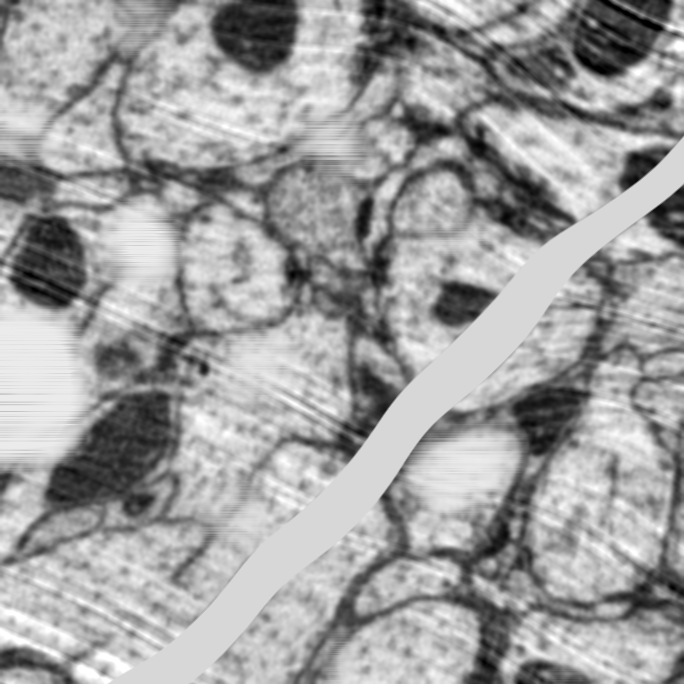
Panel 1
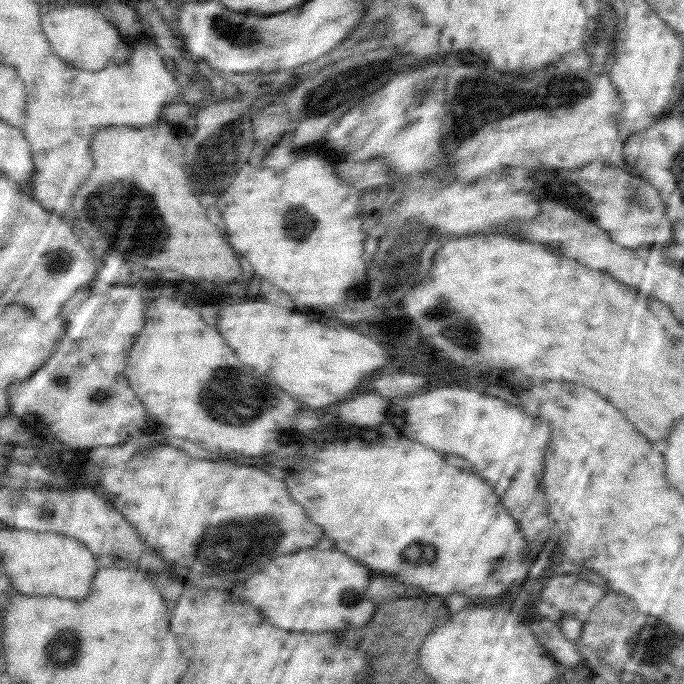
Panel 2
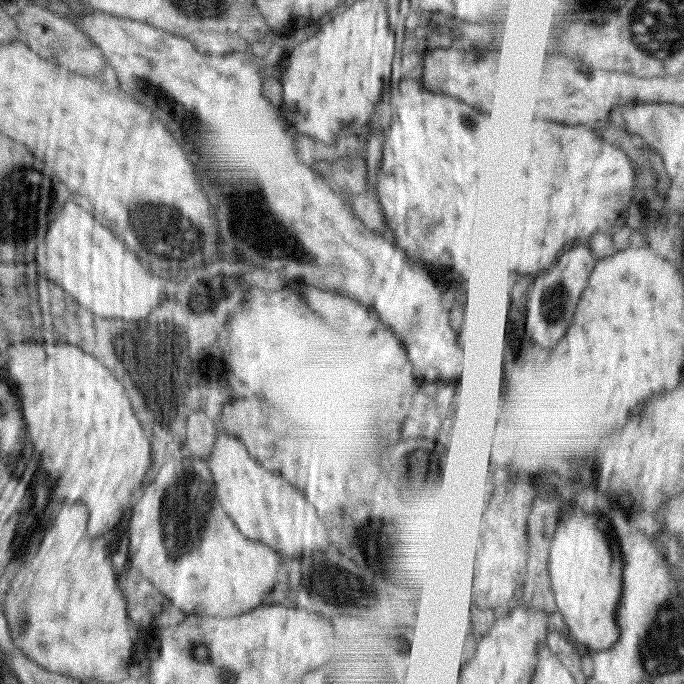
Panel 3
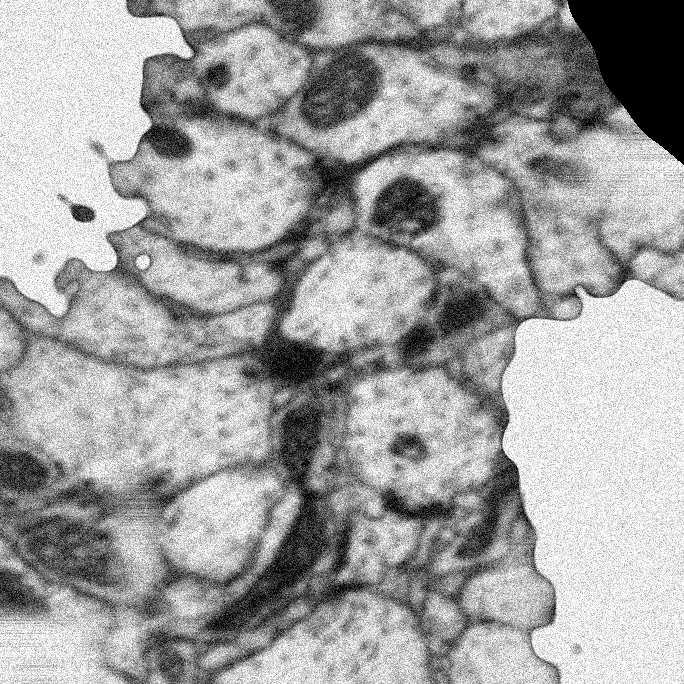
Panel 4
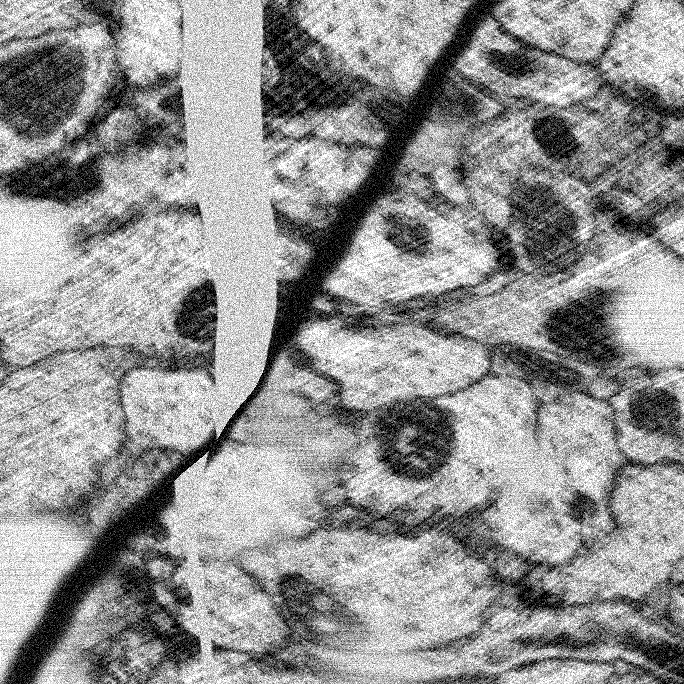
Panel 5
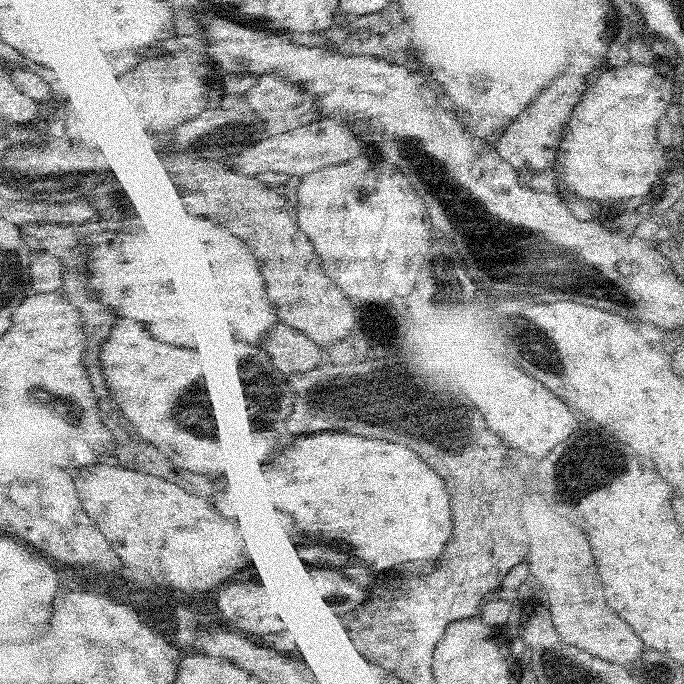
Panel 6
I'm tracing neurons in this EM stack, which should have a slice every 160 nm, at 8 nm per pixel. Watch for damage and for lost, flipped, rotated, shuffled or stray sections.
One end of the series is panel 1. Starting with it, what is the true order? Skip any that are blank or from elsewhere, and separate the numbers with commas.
1, 4, 2, 5, 3, 6

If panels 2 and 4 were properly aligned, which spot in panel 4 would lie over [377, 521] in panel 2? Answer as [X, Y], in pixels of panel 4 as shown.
[243, 164]

